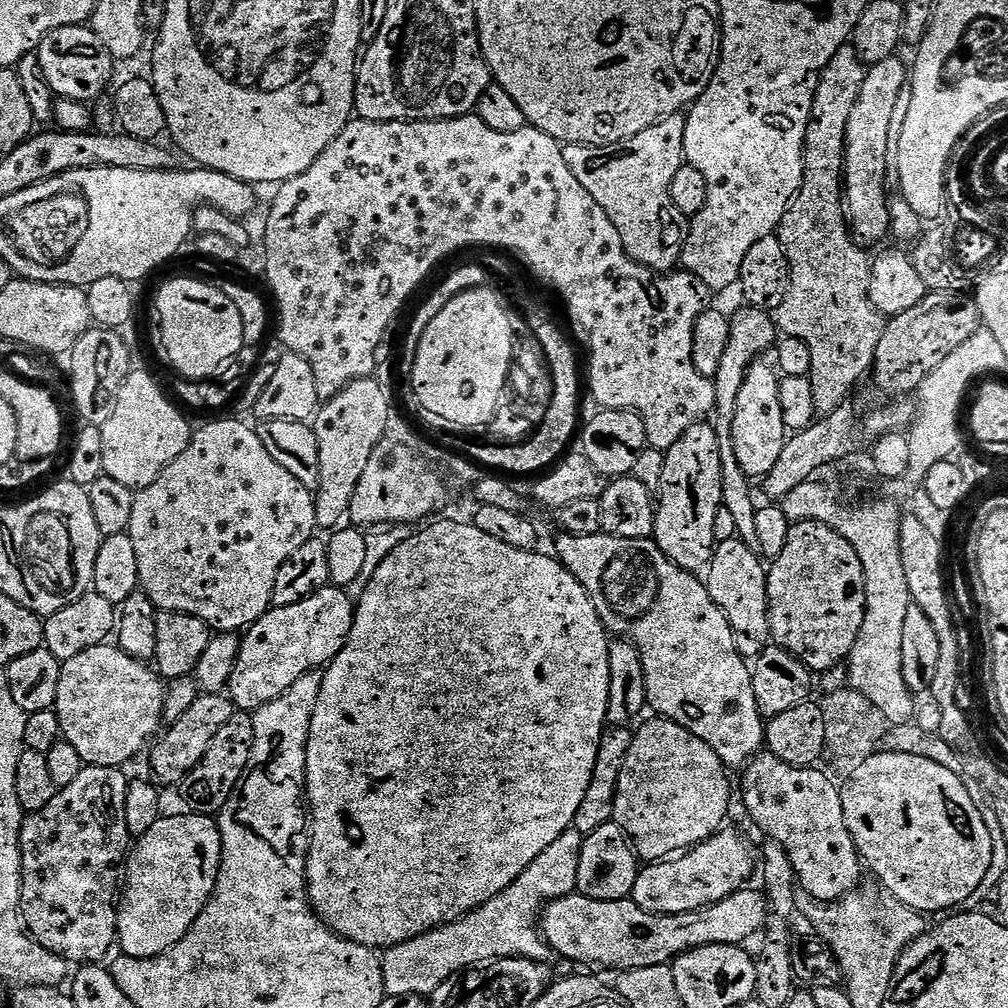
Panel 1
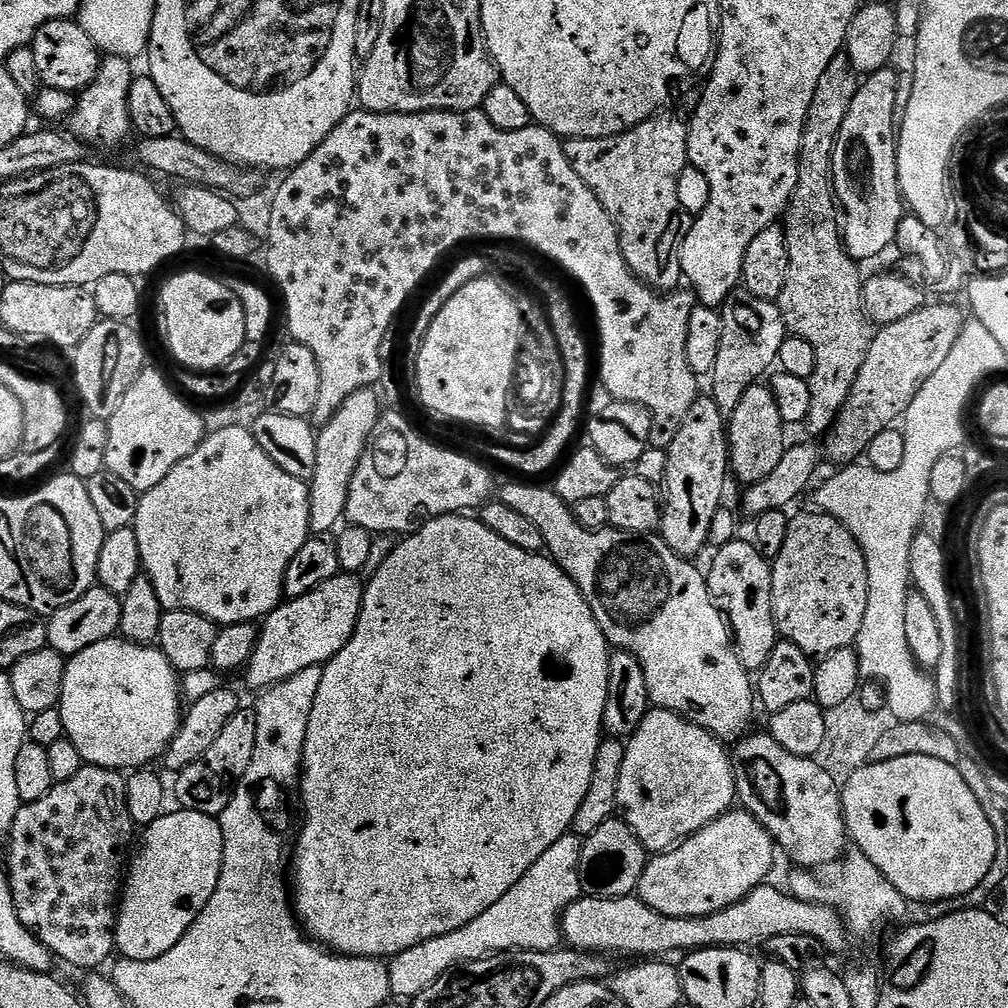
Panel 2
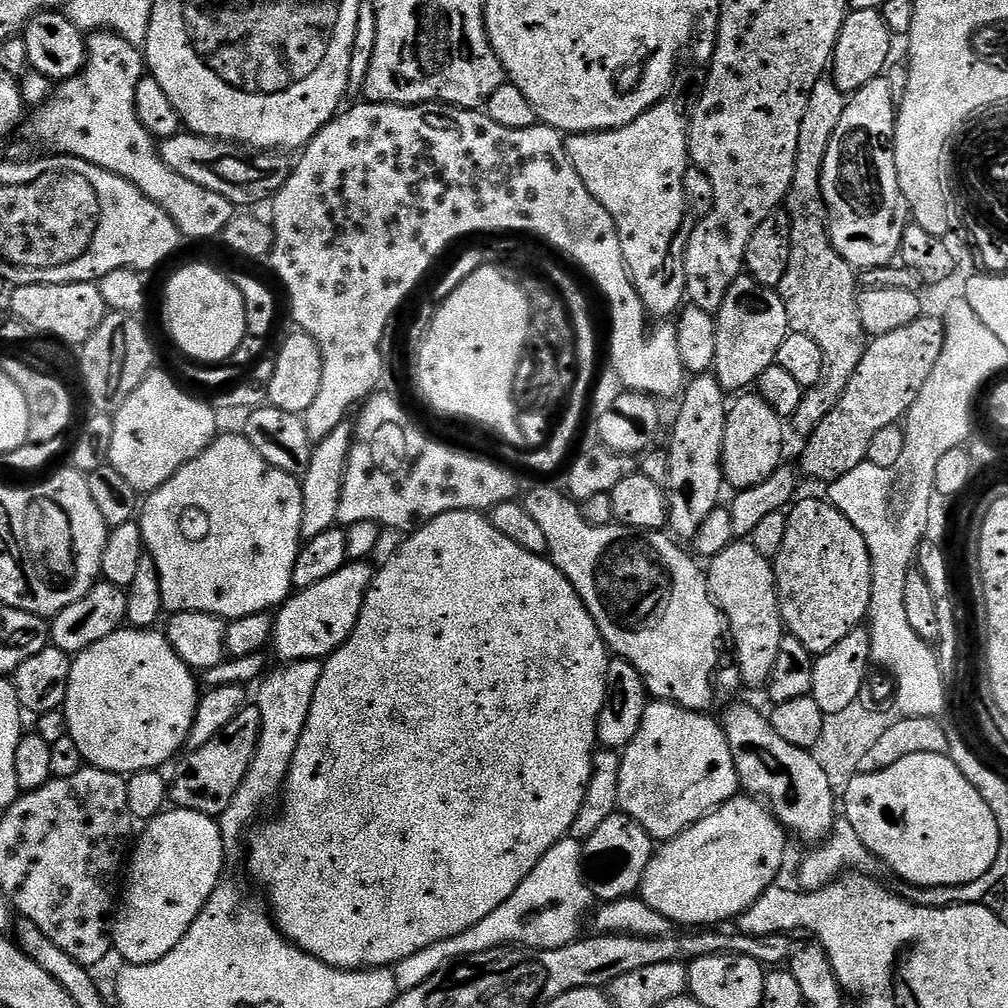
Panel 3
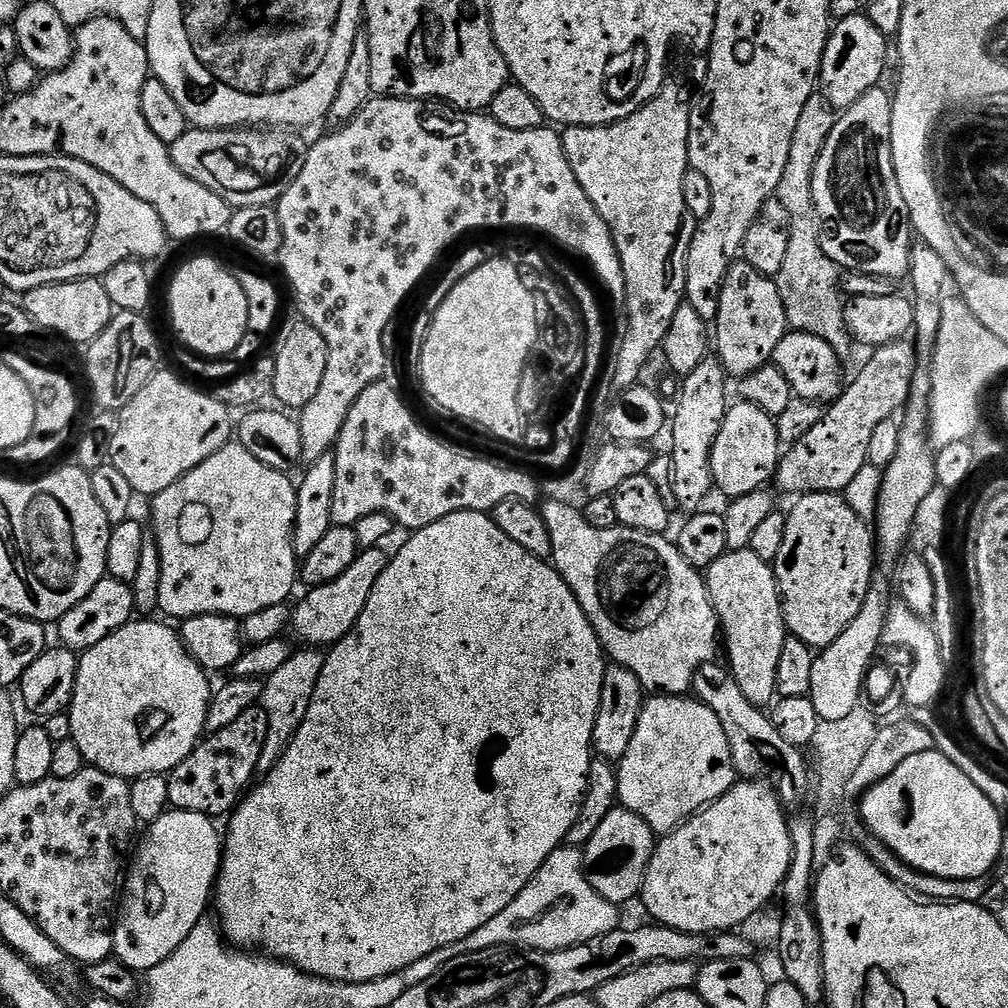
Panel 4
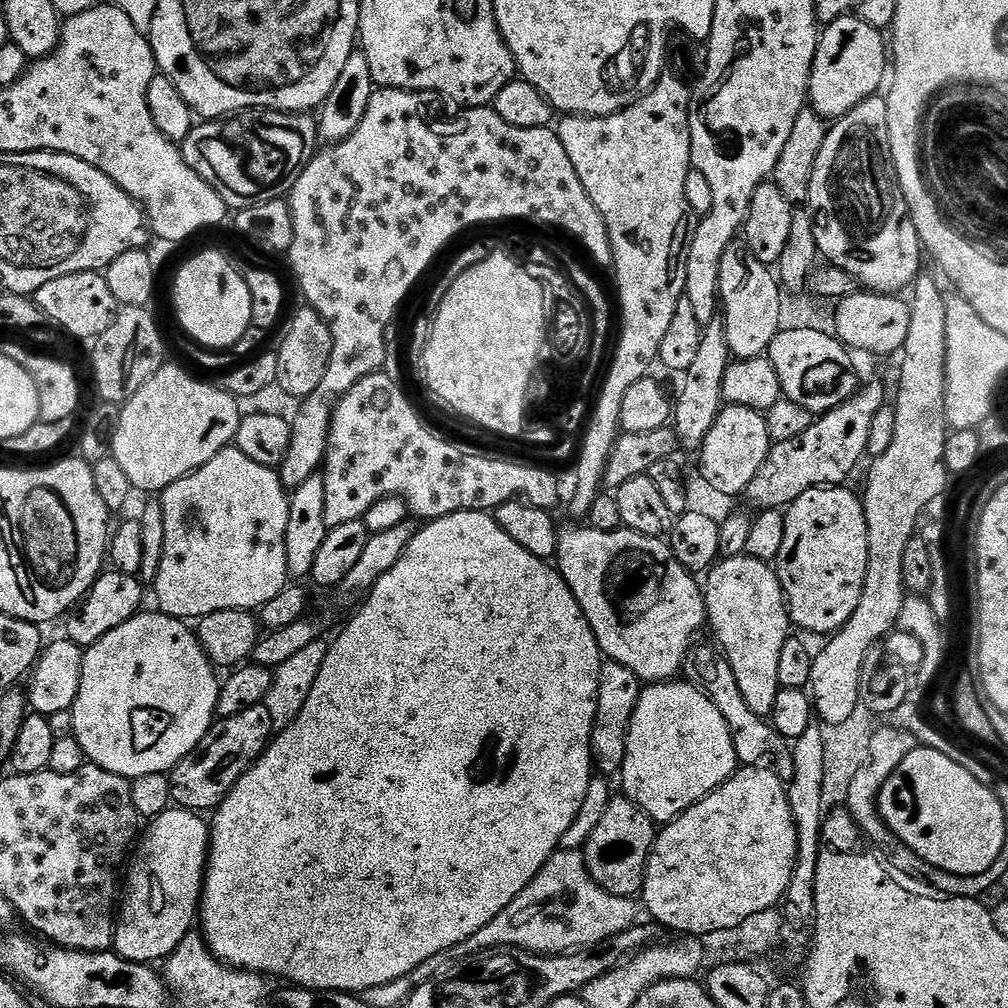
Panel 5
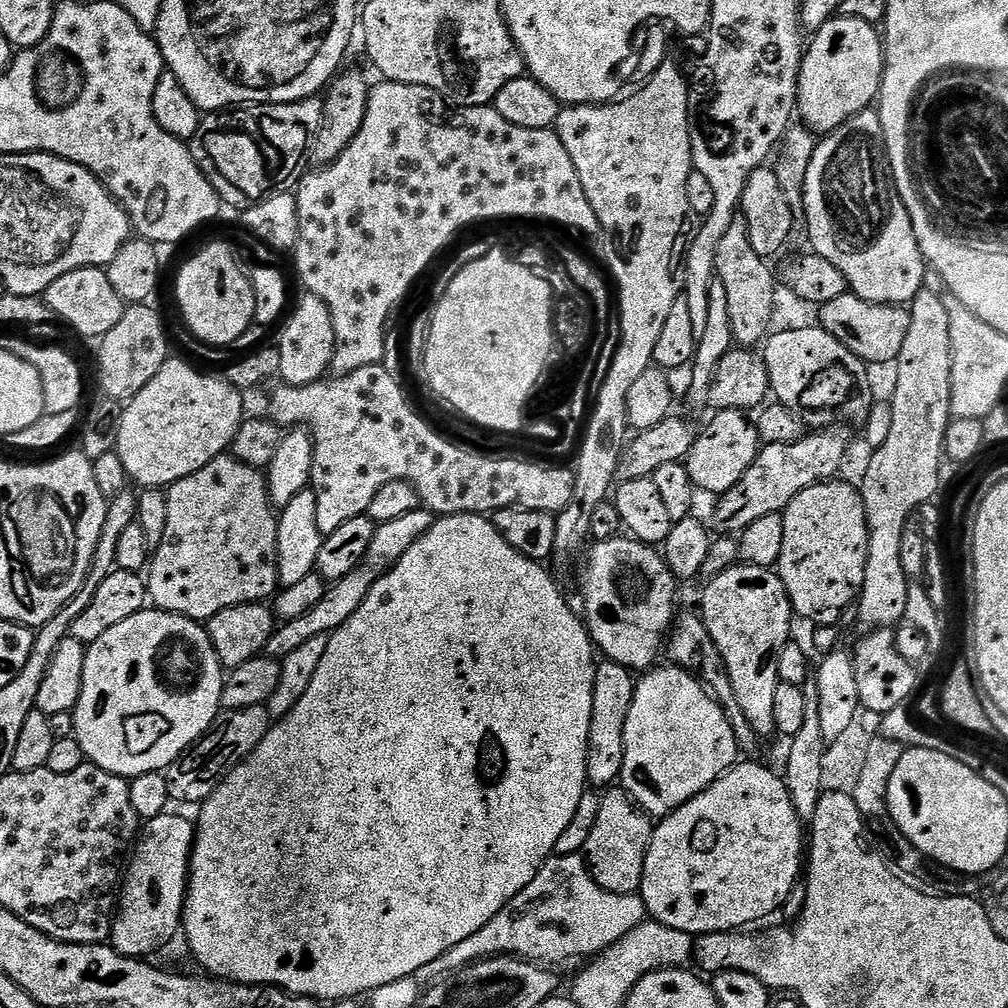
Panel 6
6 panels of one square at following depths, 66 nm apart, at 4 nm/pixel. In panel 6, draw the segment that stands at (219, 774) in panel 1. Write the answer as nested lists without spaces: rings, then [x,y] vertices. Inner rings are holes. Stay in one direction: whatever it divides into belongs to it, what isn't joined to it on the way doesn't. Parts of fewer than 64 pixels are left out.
[[[246,706],[240,710],[224,710],[217,716],[212,727],[184,753],[175,760],[163,774],[168,783],[168,799],[180,804],[199,806],[208,800],[219,786],[223,777],[227,776],[236,765],[241,764],[250,753],[266,738],[269,728],[274,723],[267,707]]]

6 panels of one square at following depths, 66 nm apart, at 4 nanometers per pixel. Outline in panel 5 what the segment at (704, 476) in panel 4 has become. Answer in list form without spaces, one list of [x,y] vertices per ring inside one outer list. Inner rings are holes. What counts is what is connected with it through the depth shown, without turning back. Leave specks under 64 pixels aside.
[[[717,318],[711,324],[703,325],[698,354],[690,370],[683,373],[684,389],[681,390],[680,397],[675,397],[674,400],[674,431],[681,449],[699,450],[704,444],[706,434],[710,434],[710,426],[714,426],[724,404],[724,379],[729,363],[730,353],[724,322],[723,319]]]

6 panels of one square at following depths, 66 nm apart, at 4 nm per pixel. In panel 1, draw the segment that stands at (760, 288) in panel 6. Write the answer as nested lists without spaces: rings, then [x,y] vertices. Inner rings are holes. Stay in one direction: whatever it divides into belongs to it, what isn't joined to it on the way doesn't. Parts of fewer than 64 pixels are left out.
[[[744,306],[744,309],[733,313],[731,317],[730,344],[726,346],[725,357],[722,358],[718,374],[713,377],[715,386],[714,419],[712,422],[718,440],[730,439],[733,436],[734,414],[737,413],[738,392],[742,388],[750,366],[757,363],[766,350],[771,351],[778,340],[778,329],[775,319],[761,308]]]

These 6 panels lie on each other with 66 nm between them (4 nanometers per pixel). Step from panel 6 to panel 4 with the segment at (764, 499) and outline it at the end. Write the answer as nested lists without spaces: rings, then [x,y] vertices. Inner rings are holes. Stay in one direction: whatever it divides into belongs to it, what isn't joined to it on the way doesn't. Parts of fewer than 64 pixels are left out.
[[[911,339],[895,340],[892,344],[883,344],[875,349],[872,356],[860,368],[856,377],[851,377],[850,383],[841,391],[835,400],[827,405],[824,416],[809,430],[806,438],[802,438],[797,444],[791,445],[781,455],[780,466],[776,470],[774,484],[777,484],[784,492],[793,492],[793,497],[799,498],[810,492],[835,492],[843,494],[854,482],[858,470],[868,463],[867,451],[870,448],[870,438],[873,437],[877,425],[881,425],[886,419],[895,417],[908,402],[908,392],[912,388],[912,374],[914,363],[914,344]]]

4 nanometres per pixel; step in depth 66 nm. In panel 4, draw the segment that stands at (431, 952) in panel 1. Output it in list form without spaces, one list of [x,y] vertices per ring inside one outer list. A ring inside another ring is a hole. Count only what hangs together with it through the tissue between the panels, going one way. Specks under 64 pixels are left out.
[[[561,846],[554,850],[542,862],[538,874],[530,878],[526,890],[502,910],[482,930],[474,930],[470,938],[457,944],[446,946],[442,950],[434,950],[434,954],[426,954],[426,958],[418,958],[414,966],[403,972],[405,985],[426,982],[430,974],[438,974],[438,970],[446,962],[465,952],[481,952],[487,948],[515,946],[517,948],[533,948],[539,952],[557,952],[563,948],[572,948],[576,944],[586,944],[599,936],[610,934],[621,927],[621,909],[610,903],[590,882],[584,873],[584,858],[581,849],[576,846]]]

